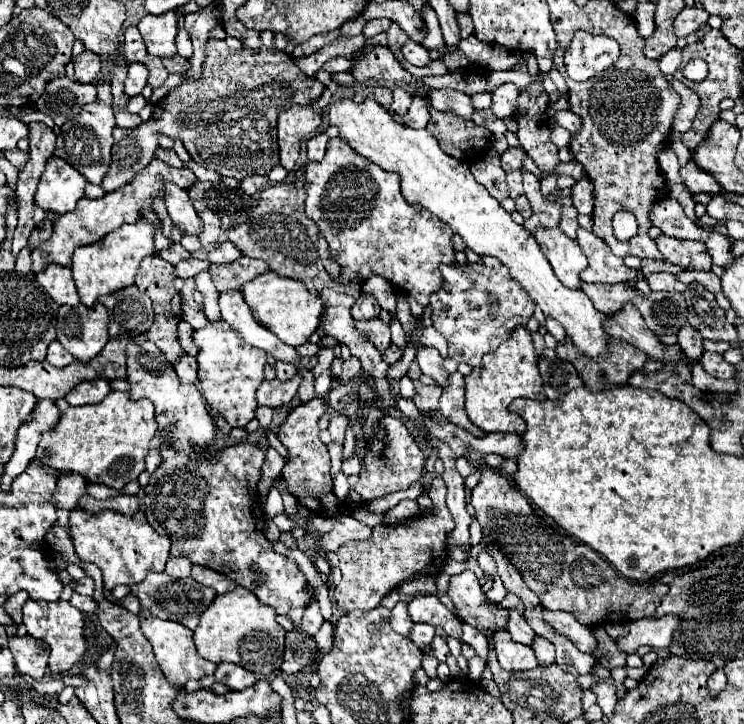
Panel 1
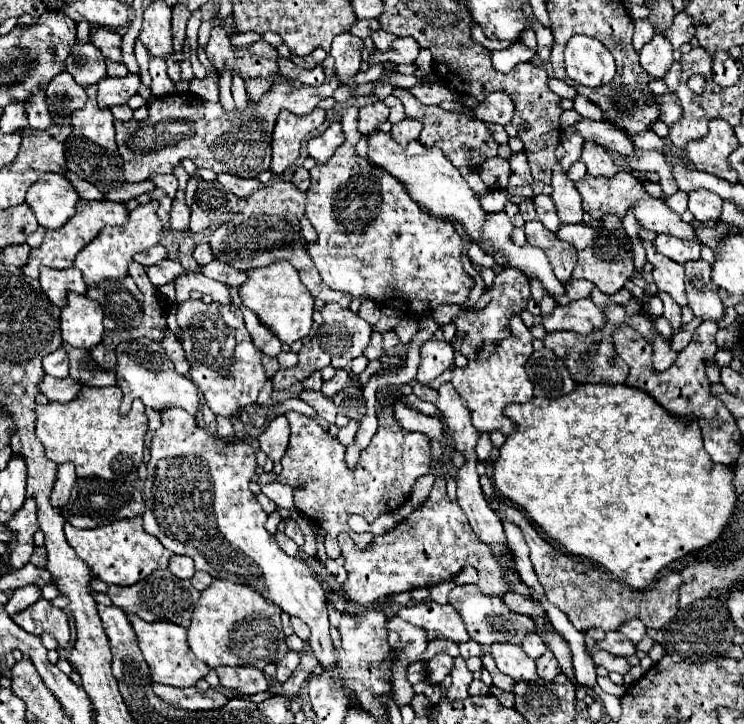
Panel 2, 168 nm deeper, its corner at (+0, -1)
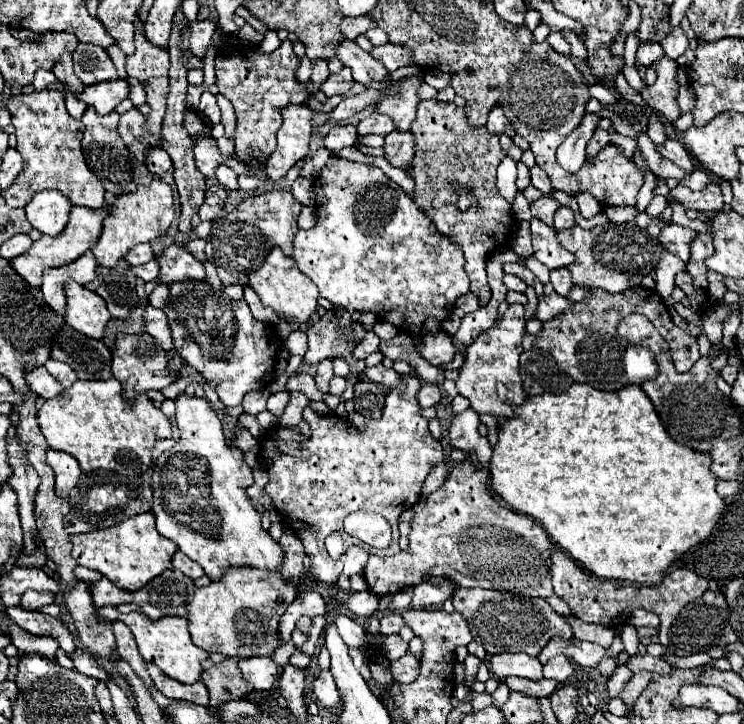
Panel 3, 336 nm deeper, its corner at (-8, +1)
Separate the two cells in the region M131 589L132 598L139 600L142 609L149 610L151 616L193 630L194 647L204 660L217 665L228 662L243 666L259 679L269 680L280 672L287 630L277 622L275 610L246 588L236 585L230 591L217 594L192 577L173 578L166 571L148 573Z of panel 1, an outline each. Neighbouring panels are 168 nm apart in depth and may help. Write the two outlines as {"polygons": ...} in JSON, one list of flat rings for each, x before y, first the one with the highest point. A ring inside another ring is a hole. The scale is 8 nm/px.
{"polygons":[[[167,571,148,573,142,582,131,586,131,589,132,598,139,600,142,609,149,610,151,616,177,622,190,630,196,629,200,614,203,614,204,610,210,606,217,594,215,590,196,582,192,577,173,578]],[[236,585,230,591,216,594,210,606,204,610,203,614,200,614,200,621,198,621,196,629,193,630,193,640,198,656,204,660,217,665,221,662,237,664,250,670,259,679,269,680,276,672,280,672,285,652,286,631,277,622,277,614,271,606,266,606,257,595]]]}

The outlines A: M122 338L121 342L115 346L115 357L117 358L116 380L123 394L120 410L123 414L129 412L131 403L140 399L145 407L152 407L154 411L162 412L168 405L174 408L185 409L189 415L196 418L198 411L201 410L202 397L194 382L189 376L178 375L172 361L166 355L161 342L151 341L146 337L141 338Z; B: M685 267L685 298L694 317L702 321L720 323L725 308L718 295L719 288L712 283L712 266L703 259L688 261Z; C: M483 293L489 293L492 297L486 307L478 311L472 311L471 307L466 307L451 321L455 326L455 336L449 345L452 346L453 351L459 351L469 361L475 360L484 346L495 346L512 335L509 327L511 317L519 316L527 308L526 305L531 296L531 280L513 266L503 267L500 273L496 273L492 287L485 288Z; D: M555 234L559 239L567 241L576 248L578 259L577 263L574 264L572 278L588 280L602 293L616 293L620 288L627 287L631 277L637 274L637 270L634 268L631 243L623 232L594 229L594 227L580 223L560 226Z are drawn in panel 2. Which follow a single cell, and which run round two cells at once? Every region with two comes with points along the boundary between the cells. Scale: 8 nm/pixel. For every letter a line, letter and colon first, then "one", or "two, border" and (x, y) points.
A: one
B: one
C: one
D: one

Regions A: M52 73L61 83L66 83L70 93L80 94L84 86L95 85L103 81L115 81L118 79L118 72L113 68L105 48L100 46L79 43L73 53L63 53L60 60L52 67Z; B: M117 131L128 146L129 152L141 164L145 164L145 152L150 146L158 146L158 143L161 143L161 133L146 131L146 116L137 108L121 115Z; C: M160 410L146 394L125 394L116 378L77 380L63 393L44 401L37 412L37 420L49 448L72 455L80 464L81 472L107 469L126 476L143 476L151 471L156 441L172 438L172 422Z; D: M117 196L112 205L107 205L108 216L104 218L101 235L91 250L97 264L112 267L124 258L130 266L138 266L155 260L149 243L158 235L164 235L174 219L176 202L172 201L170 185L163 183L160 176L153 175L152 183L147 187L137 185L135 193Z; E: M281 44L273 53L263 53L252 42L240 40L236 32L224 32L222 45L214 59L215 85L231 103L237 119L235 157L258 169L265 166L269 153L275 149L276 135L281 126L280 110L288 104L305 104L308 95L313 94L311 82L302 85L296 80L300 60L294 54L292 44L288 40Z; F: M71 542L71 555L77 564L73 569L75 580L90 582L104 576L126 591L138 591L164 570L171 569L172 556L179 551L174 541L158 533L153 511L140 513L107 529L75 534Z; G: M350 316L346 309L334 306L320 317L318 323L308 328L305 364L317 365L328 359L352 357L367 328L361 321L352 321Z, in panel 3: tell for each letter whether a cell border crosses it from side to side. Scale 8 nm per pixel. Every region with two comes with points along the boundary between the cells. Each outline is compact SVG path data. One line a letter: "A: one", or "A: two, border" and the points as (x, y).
A: two, border (71, 53), (72, 67), (75, 75), (84, 85)
B: one
C: one
D: two, border (148, 244), (136, 244), (124, 257)
E: one
F: two, border (77, 565), (86, 566), (103, 575)
G: one

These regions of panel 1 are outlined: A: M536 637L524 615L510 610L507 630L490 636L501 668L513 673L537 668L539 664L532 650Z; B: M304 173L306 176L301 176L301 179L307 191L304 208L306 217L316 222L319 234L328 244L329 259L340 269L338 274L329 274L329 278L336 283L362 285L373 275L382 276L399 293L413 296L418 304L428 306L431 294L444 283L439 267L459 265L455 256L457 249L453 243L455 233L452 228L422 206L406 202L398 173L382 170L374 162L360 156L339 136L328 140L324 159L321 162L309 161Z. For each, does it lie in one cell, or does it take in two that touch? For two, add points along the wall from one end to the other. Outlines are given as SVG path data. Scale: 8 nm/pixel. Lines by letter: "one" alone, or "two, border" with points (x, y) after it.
A: two, border (507, 630), (515, 641), (531, 647)
B: one

